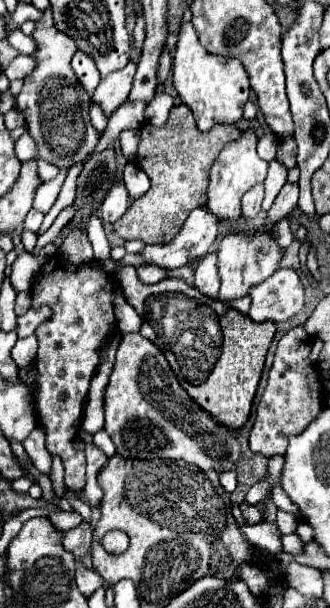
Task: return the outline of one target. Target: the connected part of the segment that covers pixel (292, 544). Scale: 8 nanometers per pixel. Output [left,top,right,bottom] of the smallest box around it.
[281,534,303,554]

